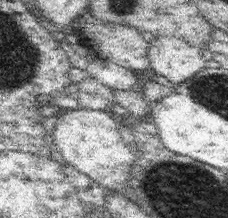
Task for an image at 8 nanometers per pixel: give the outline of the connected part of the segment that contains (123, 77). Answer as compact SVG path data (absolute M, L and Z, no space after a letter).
M95 57L89 63L87 71L89 77L98 79L103 85L112 89L114 93L133 90L136 87L137 78L135 73L117 66L108 60Z

